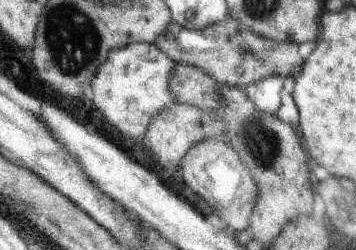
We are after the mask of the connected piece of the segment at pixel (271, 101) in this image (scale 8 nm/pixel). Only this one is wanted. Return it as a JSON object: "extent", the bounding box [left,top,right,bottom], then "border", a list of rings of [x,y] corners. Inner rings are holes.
{"extent":[244,77,284,113],"border":[[[267,77],[260,81],[252,81],[244,87],[248,99],[258,111],[276,113],[280,107],[280,91],[282,91],[284,77]]]}

